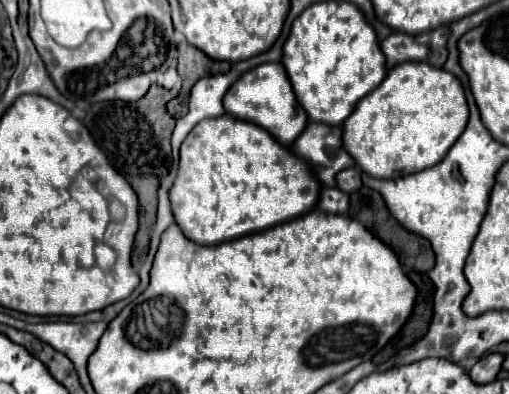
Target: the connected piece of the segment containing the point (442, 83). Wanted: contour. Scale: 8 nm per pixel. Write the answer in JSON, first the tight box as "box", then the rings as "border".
{"box":[342,63,468,179],"border":[[[402,63],[388,71],[384,81],[362,97],[342,123],[342,143],[354,163],[374,179],[428,169],[442,161],[468,121],[468,105],[460,81],[428,63]]]}

